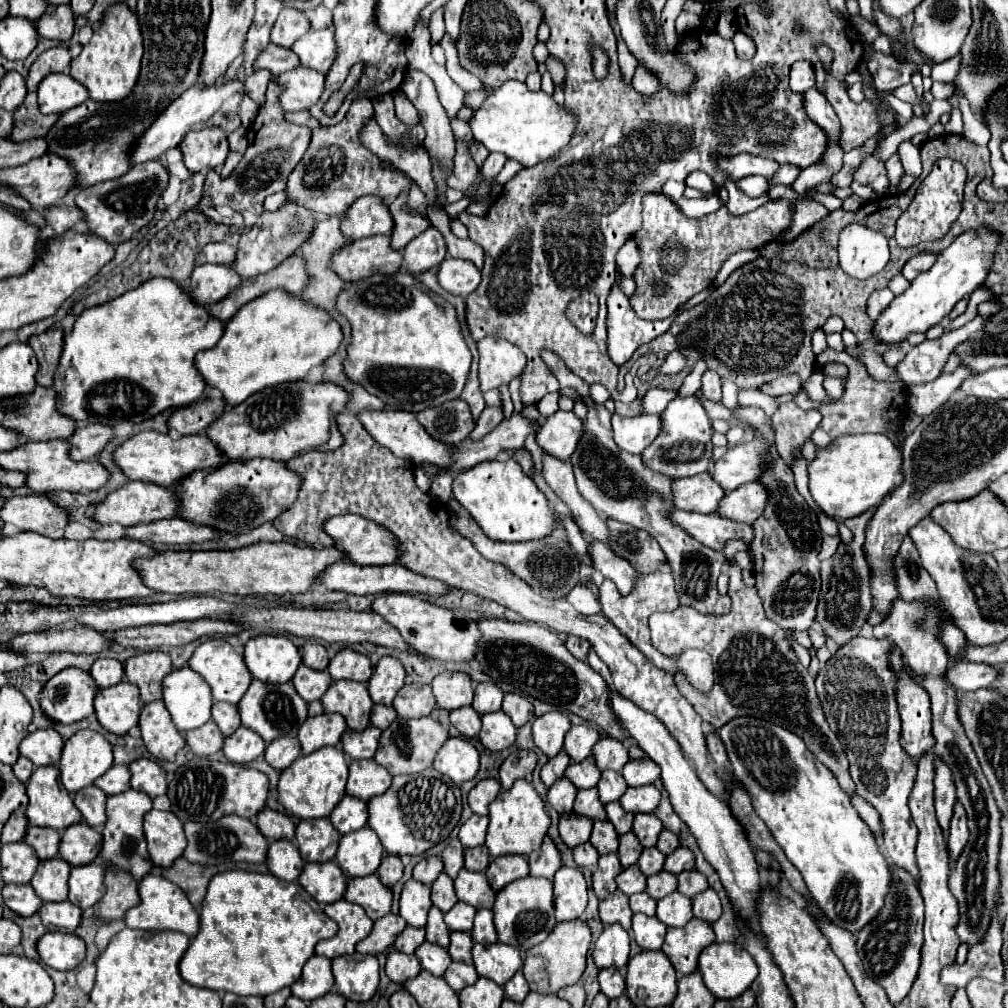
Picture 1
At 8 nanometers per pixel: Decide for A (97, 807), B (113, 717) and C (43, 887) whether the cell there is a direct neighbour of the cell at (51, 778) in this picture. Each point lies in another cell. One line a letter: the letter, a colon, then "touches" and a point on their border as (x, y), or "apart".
A: touches (77, 808)
B: apart
C: apart

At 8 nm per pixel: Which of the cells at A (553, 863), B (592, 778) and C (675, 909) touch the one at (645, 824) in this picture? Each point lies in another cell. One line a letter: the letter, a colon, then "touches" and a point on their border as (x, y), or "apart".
A: apart
B: apart
C: apart

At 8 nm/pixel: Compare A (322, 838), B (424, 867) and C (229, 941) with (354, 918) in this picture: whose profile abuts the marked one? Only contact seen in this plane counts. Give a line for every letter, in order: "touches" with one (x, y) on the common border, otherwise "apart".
A: apart
B: apart
C: touches (331, 920)

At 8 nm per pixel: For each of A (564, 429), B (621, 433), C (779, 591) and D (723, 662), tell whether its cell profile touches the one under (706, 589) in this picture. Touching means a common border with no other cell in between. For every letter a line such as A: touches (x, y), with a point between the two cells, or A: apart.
A: touches (578, 440)
B: touches (615, 441)
C: apart
D: touches (699, 610)

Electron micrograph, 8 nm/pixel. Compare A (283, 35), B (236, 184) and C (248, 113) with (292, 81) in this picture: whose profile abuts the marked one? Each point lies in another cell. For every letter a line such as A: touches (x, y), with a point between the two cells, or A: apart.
A: apart
B: touches (278, 95)
C: apart

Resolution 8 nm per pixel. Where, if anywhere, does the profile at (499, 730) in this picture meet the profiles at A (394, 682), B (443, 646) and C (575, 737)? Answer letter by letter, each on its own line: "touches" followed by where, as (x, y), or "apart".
A: apart
B: apart
C: apart

